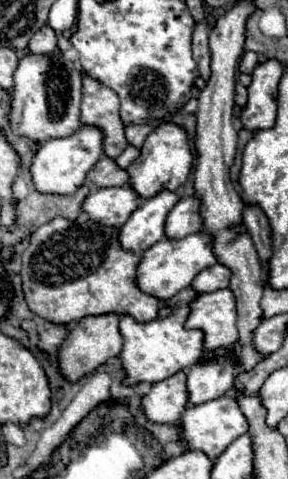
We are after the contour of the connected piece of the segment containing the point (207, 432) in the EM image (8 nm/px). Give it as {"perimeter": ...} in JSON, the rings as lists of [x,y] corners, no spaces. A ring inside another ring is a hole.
{"perimeter":[[[231,394],[221,396],[211,402],[203,402],[203,406],[187,408],[181,414],[179,422],[179,440],[185,442],[187,450],[203,452],[209,458],[217,458],[235,438],[243,436],[247,432],[247,420],[243,418],[243,412],[237,406],[237,400],[231,398]]]}

